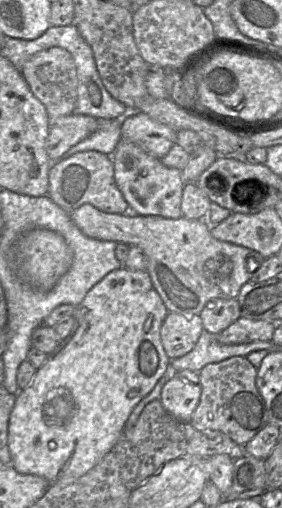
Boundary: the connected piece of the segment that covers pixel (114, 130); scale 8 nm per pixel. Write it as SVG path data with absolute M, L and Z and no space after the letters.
M126 116L115 119L99 119L99 128L89 137L71 147L60 158L52 160L51 166L82 151L98 151L112 155L121 139L121 127Z

